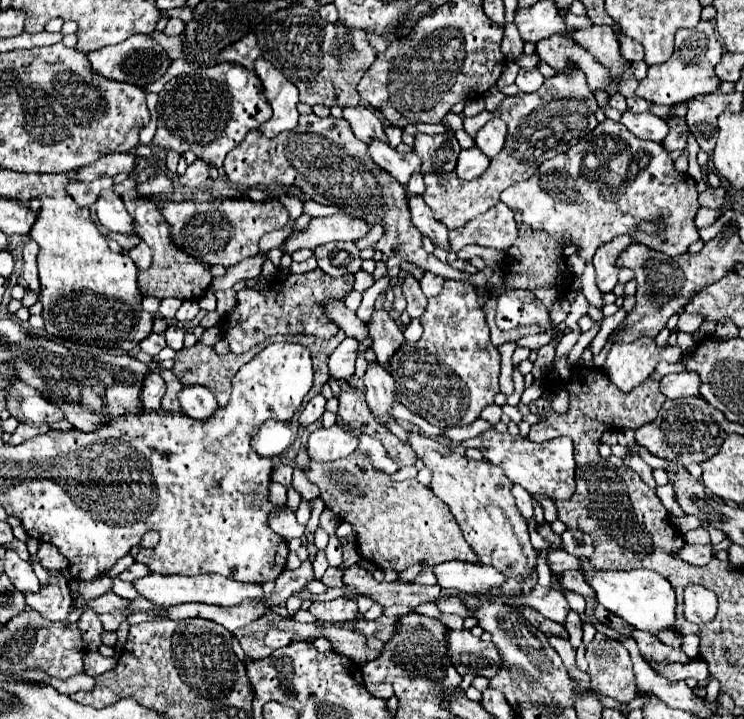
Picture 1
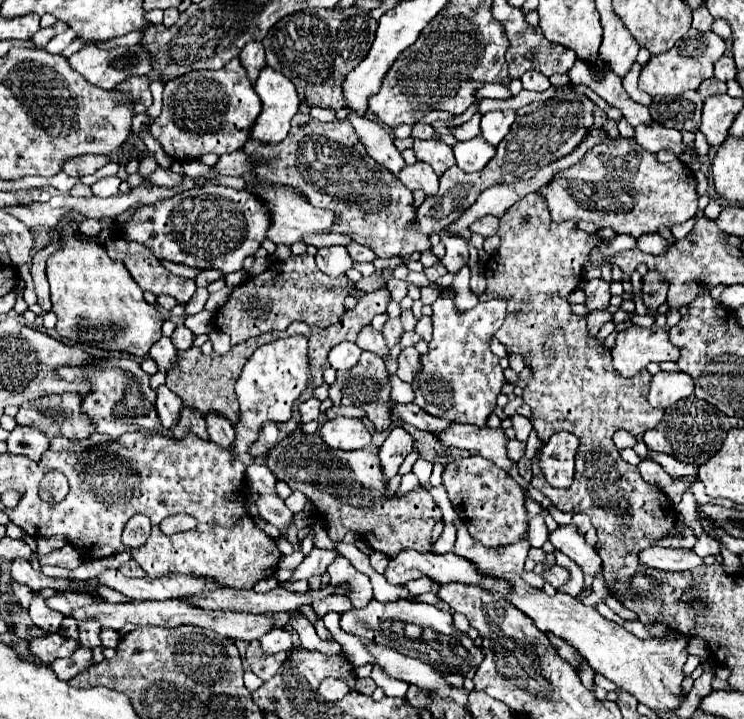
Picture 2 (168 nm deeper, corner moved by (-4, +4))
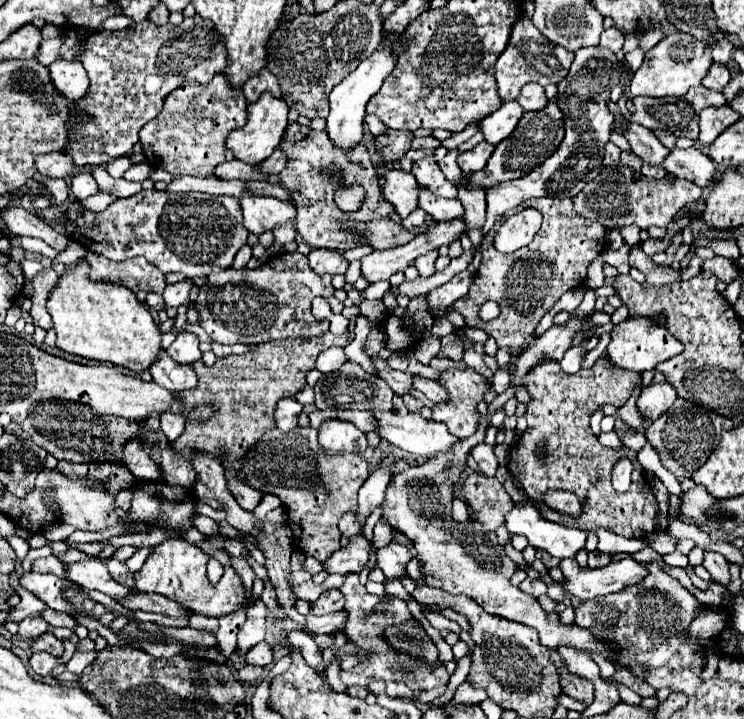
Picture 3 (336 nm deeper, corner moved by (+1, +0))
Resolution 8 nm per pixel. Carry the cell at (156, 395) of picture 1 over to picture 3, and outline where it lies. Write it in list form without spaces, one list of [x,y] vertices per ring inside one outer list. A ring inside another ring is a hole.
[[[164,411],[160,415],[160,429],[164,431],[164,435],[170,443],[174,443],[182,435],[184,425],[186,425],[186,419],[182,415],[174,415],[170,411]]]

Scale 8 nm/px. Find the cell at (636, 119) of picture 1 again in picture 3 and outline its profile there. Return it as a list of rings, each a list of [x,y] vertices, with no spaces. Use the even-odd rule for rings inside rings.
[[[694,147],[672,149],[670,155],[664,161],[664,169],[670,175],[682,177],[682,179],[686,179],[690,183],[696,183],[700,187],[712,185],[714,181],[720,179],[720,171],[716,169],[714,161]]]

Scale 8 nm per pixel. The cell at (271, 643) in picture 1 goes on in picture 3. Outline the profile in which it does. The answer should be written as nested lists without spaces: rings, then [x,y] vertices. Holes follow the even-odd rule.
[[[266,641],[258,643],[256,647],[252,647],[252,649],[246,653],[244,661],[246,661],[248,665],[258,665],[258,667],[268,665],[268,663],[272,661],[272,649],[270,649],[270,645],[268,645]]]

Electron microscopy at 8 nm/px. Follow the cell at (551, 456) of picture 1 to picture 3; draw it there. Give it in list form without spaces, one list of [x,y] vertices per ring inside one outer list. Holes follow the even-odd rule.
[[[372,411],[376,421],[376,433],[400,447],[402,451],[434,457],[436,453],[446,453],[458,441],[450,435],[444,423],[428,421],[418,413],[398,415],[396,411]]]

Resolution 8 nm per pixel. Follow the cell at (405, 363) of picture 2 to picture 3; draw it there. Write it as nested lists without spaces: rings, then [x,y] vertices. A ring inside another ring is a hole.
[[[418,377],[418,379],[414,381],[414,389],[422,391],[432,403],[446,403],[446,401],[448,401],[448,393],[446,393],[446,389],[444,389],[438,381]]]

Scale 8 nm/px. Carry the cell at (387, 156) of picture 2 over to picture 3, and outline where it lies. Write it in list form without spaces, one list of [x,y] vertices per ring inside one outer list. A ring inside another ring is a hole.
[[[378,163],[378,173],[384,175],[384,197],[390,201],[400,215],[400,219],[406,219],[416,207],[418,207],[418,183],[412,173],[394,171],[388,165]]]

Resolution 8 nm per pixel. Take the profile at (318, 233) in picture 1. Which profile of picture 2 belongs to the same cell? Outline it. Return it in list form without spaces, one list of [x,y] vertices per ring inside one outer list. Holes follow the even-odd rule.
[[[249,185],[251,191],[255,191],[265,203],[271,207],[271,229],[267,231],[267,239],[271,239],[277,245],[293,245],[303,241],[305,233],[327,233],[335,225],[335,213],[327,209],[313,207],[305,197],[299,193],[287,189],[287,187],[261,187],[261,185]]]

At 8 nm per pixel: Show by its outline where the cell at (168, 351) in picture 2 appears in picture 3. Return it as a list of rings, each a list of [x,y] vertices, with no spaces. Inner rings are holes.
[[[166,351],[160,353],[158,361],[150,367],[150,373],[158,385],[162,385],[172,393],[182,389],[192,389],[198,383],[194,369],[190,365],[178,365],[174,359],[166,355]]]

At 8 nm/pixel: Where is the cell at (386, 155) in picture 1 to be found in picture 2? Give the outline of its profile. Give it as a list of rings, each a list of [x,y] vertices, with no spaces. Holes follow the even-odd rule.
[[[415,163],[415,165],[407,165],[403,167],[403,171],[399,171],[399,181],[415,191],[415,189],[423,189],[427,195],[435,195],[435,191],[439,189],[439,177],[435,175],[435,171],[431,171],[431,167],[427,167],[427,163]]]

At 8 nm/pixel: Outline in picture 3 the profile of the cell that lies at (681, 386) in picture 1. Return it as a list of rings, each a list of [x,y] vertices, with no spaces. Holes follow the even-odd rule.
[[[666,381],[666,383],[656,383],[656,385],[648,385],[642,389],[638,401],[636,401],[636,409],[642,417],[646,419],[658,419],[662,413],[668,411],[668,407],[678,399],[674,387]]]

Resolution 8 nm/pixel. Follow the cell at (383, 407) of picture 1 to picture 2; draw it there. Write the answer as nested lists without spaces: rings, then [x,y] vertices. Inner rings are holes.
[[[395,425],[379,451],[381,465],[385,469],[387,479],[391,479],[397,473],[399,465],[411,453],[411,449],[413,449],[413,437],[401,425]]]

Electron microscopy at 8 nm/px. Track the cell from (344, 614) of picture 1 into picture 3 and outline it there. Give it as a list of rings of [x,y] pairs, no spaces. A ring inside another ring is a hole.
[[[338,589],[324,591],[314,603],[312,603],[312,613],[314,615],[328,615],[344,609],[344,595]]]

